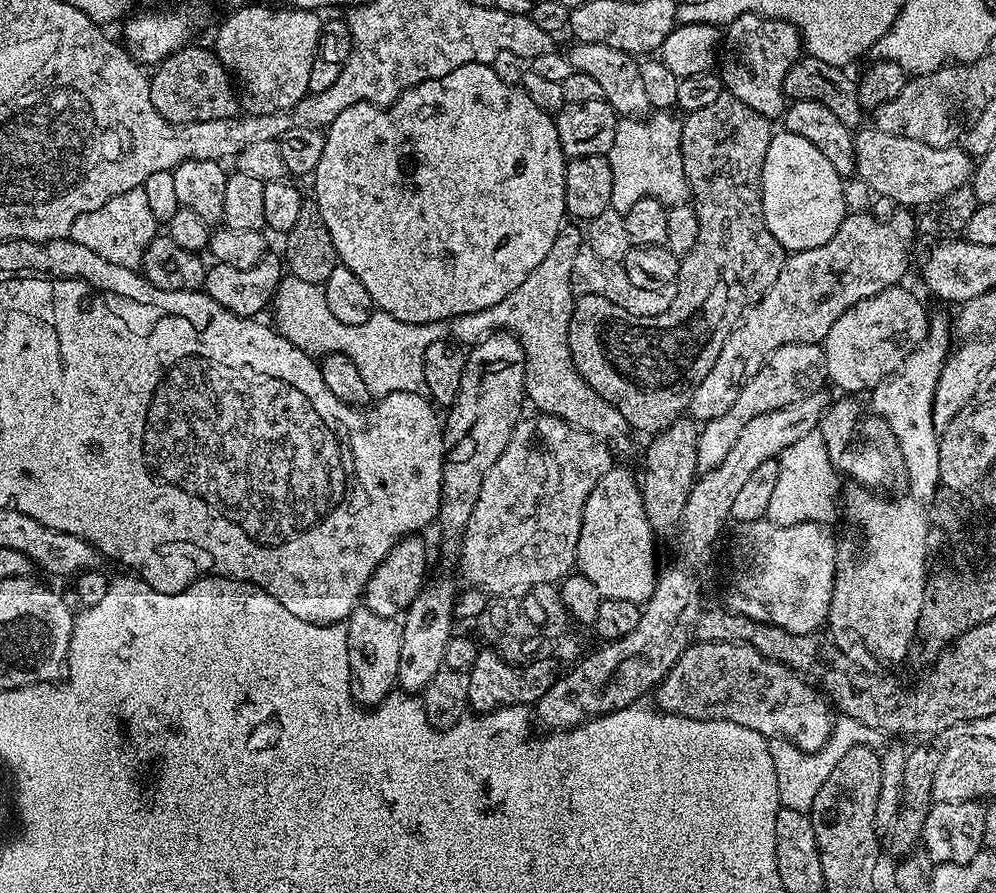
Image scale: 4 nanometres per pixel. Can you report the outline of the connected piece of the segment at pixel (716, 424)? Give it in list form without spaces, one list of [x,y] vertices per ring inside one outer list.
[[[783,344],[778,346],[766,358],[766,363],[760,367],[758,374],[750,378],[750,382],[742,390],[738,402],[730,406],[726,414],[714,420],[707,421],[701,427],[698,438],[698,469],[701,473],[714,470],[730,454],[730,448],[742,434],[742,426],[750,422],[750,418],[766,414],[775,408],[785,408],[796,402],[802,402],[806,397],[821,391],[828,380],[826,370],[826,354],[820,344]]]

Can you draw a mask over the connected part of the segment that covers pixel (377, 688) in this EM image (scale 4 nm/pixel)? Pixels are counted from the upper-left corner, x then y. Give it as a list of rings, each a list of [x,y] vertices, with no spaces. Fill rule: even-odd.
[[[358,606],[348,617],[348,653],[350,654],[350,670],[352,671],[352,699],[361,706],[375,706],[388,699],[390,693],[397,687],[400,674],[400,659],[402,658],[402,627],[392,621],[391,615],[379,616],[368,608]]]

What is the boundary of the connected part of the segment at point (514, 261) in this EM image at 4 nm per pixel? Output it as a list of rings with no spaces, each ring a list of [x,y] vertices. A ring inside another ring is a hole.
[[[492,64],[458,66],[458,70],[450,70],[450,74],[442,78],[427,80],[418,86],[407,88],[387,107],[375,104],[346,106],[346,110],[342,110],[342,114],[338,114],[338,118],[334,118],[334,122],[329,124],[324,132],[322,158],[318,158],[318,166],[314,173],[314,199],[318,210],[322,210],[326,230],[330,230],[336,259],[354,273],[354,278],[358,278],[362,286],[366,286],[373,305],[379,311],[407,324],[423,326],[436,324],[439,320],[450,322],[456,316],[498,306],[498,302],[502,302],[506,294],[514,294],[514,290],[518,290],[518,286],[522,286],[522,282],[526,282],[526,278],[530,278],[530,274],[538,270],[538,262],[546,258],[550,246],[554,246],[554,238],[558,238],[558,234],[565,227],[568,210],[568,160],[562,150],[562,142],[558,142],[555,119],[538,106],[534,106],[534,102],[530,102],[523,88],[515,83],[507,84],[494,69]]]

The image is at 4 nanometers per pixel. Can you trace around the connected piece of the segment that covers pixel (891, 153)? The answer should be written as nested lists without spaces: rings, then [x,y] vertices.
[[[861,127],[855,133],[856,137],[856,171],[874,191],[888,200],[900,204],[896,206],[907,206],[916,210],[919,204],[935,205],[943,196],[950,194],[950,190],[958,190],[965,187],[971,181],[974,171],[973,157],[969,156],[960,146],[949,146],[947,148],[935,148],[926,146],[922,142],[914,142],[905,136],[892,136],[878,127]]]

